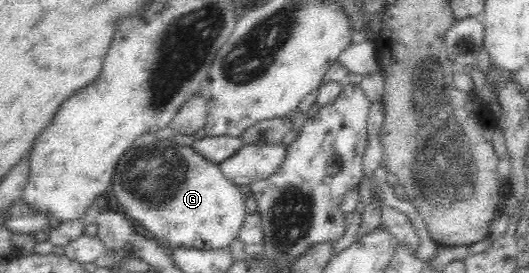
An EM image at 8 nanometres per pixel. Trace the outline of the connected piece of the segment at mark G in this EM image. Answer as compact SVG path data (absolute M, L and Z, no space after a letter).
M156 138L151 144L130 147L121 156L109 190L113 191L130 221L169 249L179 247L218 250L229 249L229 244L237 238L247 214L245 197L239 187L224 176L219 165L206 160L192 146L178 147L173 139Z

